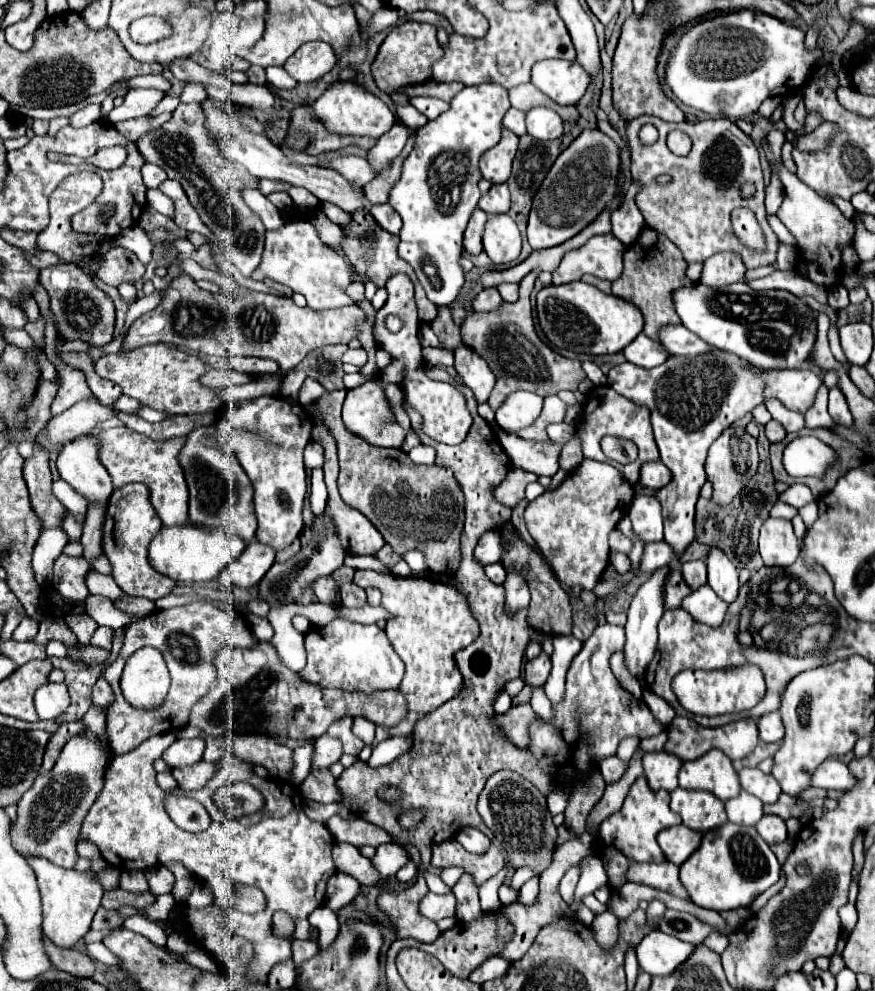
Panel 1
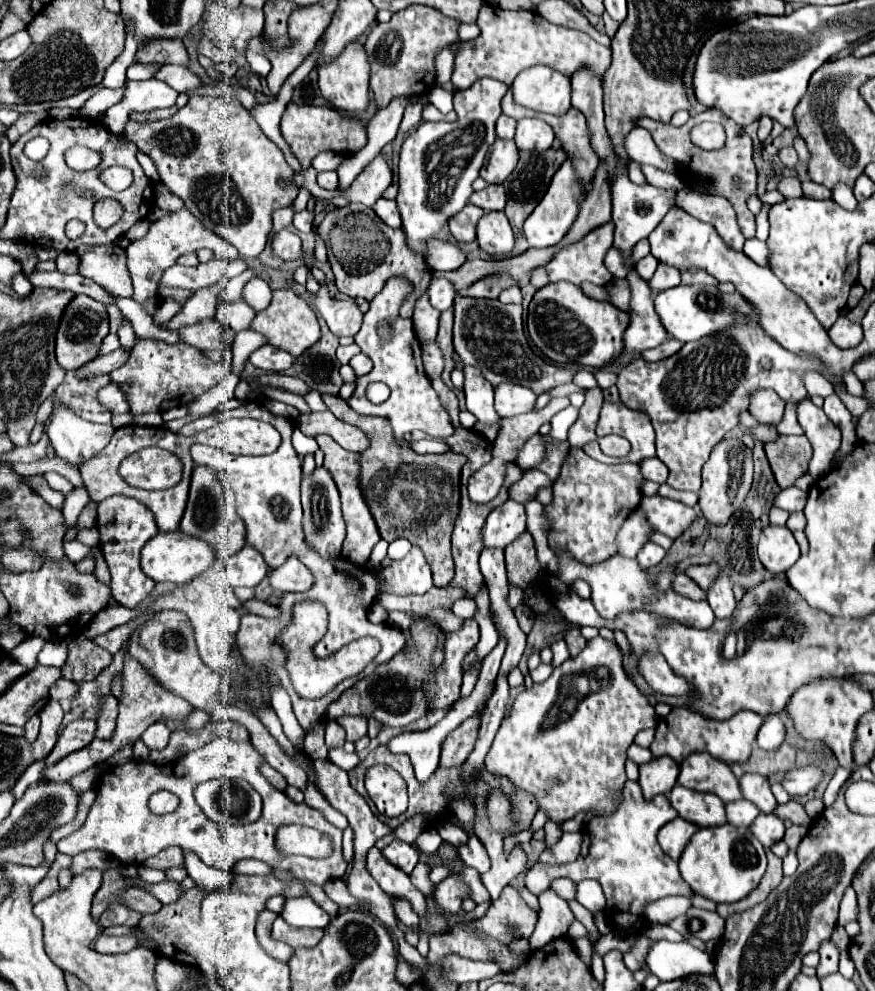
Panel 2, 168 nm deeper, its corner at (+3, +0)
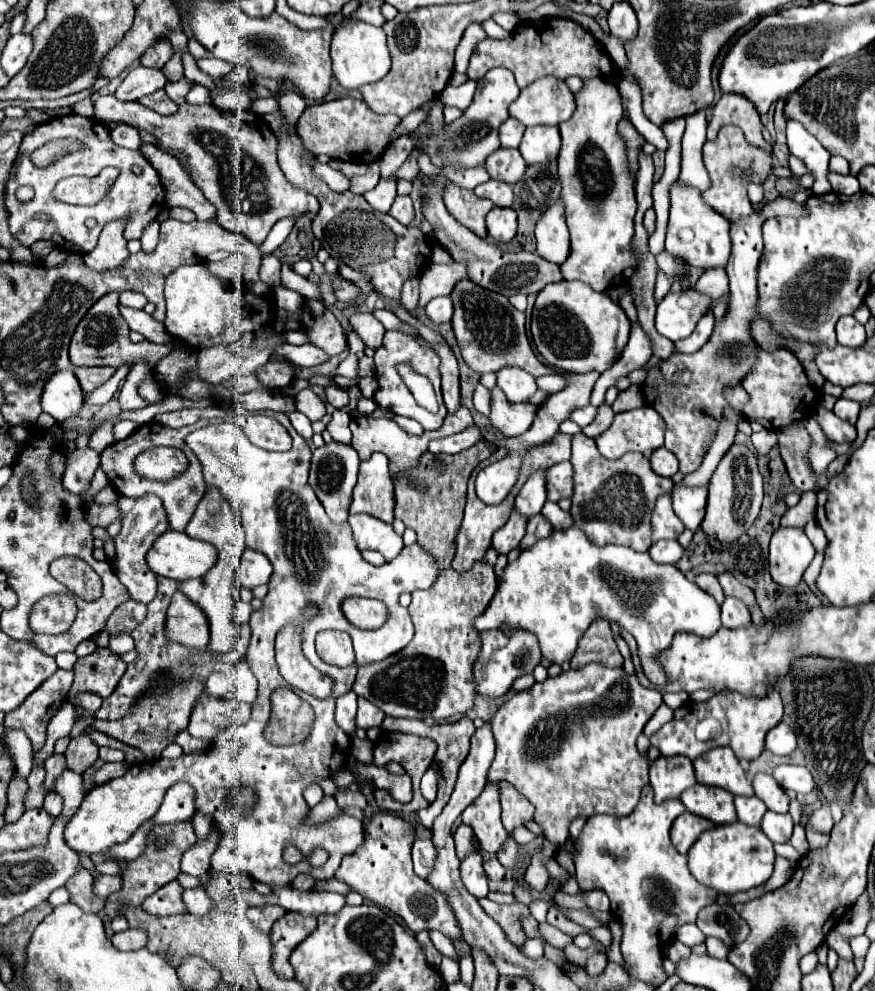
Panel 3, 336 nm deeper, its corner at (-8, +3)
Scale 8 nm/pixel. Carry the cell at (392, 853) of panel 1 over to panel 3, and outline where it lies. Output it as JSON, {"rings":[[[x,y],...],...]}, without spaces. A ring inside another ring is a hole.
{"rings":[[[424,838],[424,840],[416,840],[414,846],[412,846],[412,862],[414,862],[414,872],[420,876],[420,878],[428,878],[432,868],[434,868],[434,860],[436,860],[436,848],[432,844],[430,838]]]}

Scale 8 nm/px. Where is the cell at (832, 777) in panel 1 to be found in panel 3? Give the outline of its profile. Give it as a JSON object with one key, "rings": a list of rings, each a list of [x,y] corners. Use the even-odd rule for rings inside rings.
{"rings":[[[778,766],[774,768],[772,776],[784,790],[808,794],[814,788],[814,778],[804,766]]]}

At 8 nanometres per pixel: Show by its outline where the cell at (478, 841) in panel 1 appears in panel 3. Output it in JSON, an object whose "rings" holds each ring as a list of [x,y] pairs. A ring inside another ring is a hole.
{"rings":[[[494,856],[484,862],[484,870],[490,880],[502,880],[504,872],[506,872],[506,868],[502,868],[502,864],[498,864],[498,858],[494,858]]]}

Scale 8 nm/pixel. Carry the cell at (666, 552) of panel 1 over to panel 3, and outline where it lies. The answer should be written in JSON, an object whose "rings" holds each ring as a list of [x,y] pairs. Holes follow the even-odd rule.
{"rings":[[[658,540],[650,548],[650,556],[654,562],[662,564],[676,564],[684,554],[684,548],[678,544],[678,540]]]}

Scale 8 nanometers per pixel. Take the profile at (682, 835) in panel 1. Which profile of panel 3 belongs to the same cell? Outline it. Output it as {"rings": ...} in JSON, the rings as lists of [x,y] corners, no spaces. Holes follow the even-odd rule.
{"rings":[[[684,812],[672,824],[672,844],[680,854],[688,854],[690,846],[698,840],[698,836],[710,828],[714,828],[714,822]]]}

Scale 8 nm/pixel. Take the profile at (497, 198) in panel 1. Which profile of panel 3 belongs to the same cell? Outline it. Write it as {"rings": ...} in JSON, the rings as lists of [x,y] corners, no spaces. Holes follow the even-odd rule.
{"rings":[[[488,180],[484,184],[478,184],[474,192],[480,198],[492,200],[496,206],[512,206],[512,186],[498,182],[498,180]]]}

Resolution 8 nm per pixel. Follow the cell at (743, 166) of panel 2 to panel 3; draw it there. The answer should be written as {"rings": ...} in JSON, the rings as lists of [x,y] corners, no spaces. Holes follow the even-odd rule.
{"rings":[[[722,94],[718,104],[712,108],[712,118],[708,122],[708,140],[716,138],[720,124],[740,124],[750,144],[756,144],[768,152],[772,152],[772,146],[762,138],[762,122],[758,116],[758,110],[750,100],[738,94]]]}

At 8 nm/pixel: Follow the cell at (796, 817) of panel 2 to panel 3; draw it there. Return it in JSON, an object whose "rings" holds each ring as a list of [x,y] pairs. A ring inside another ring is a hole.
{"rings":[[[806,828],[806,838],[808,838],[808,844],[810,844],[810,850],[824,848],[828,844],[828,840],[830,840],[828,834],[818,834],[818,832],[810,830],[810,828]]]}

